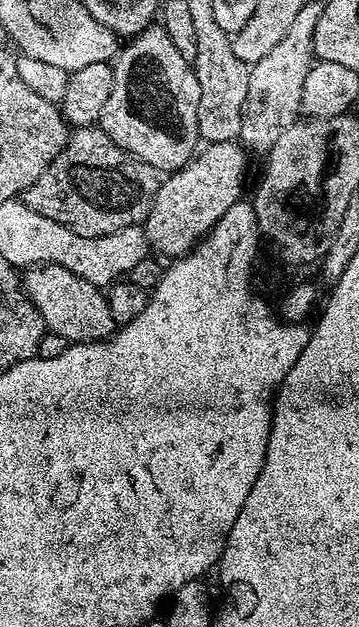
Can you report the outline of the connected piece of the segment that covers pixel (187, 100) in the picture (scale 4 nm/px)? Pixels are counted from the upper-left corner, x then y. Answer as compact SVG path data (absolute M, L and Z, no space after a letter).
M160 25L144 27L126 43L129 44L118 50L111 63L111 93L107 97L107 105L103 105L99 126L111 141L115 141L115 145L119 145L119 149L151 165L159 173L172 173L188 165L199 151L199 83L193 65L183 59Z

